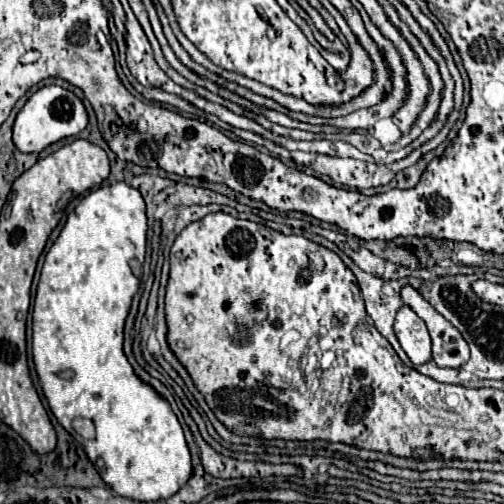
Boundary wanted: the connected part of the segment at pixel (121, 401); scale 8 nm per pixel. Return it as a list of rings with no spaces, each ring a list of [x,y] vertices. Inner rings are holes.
[[[112,182],[112,184],[102,184],[100,188],[92,190],[88,196],[84,196],[80,200],[80,204],[74,208],[74,212],[68,216],[66,226],[62,228],[58,240],[52,244],[52,248],[46,254],[44,266],[42,266],[42,274],[40,274],[40,282],[38,282],[38,290],[36,290],[36,300],[34,300],[34,334],[32,334],[32,356],[34,356],[34,368],[42,386],[42,392],[48,400],[48,406],[52,410],[52,414],[56,416],[56,420],[74,436],[74,428],[70,426],[74,418],[82,416],[82,418],[90,418],[96,426],[96,436],[92,440],[84,440],[84,450],[90,458],[90,462],[94,464],[94,468],[98,470],[98,474],[102,476],[102,480],[120,496],[124,498],[132,498],[132,500],[140,500],[140,502],[152,502],[152,500],[166,500],[170,498],[174,492],[178,492],[178,488],[182,488],[182,484],[186,484],[186,480],[190,478],[192,472],[192,462],[190,462],[190,450],[184,438],[184,430],[176,418],[176,414],[172,412],[170,404],[144,380],[140,380],[124,350],[122,350],[122,342],[124,342],[124,322],[132,304],[132,296],[138,292],[140,286],[140,278],[142,278],[142,262],[144,262],[144,252],[146,252],[146,232],[148,232],[148,224],[146,224],[146,208],[144,208],[144,200],[140,196],[140,192],[136,188],[132,188],[126,182]]]

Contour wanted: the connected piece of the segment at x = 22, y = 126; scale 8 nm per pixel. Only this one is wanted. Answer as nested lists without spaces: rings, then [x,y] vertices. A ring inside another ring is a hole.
[[[54,84],[42,86],[26,100],[26,104],[22,106],[22,110],[14,120],[14,144],[22,152],[40,152],[62,138],[80,134],[86,128],[86,124],[88,124],[88,112],[82,100],[74,92]]]

